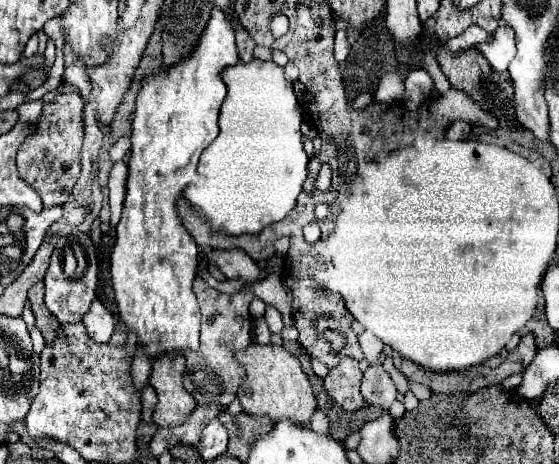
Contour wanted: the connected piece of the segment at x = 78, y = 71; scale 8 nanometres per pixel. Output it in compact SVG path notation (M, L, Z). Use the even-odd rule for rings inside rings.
M77 56L77 60L65 70L63 82L79 88L81 90L81 96L83 96L83 102L87 104L89 94L91 94L91 84L89 84L89 76L87 76L87 70L85 70L85 64L83 64L81 56Z

